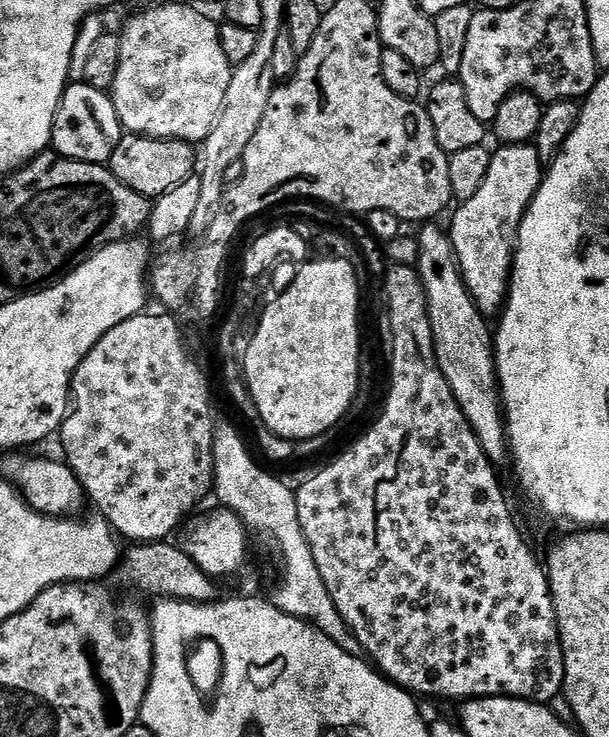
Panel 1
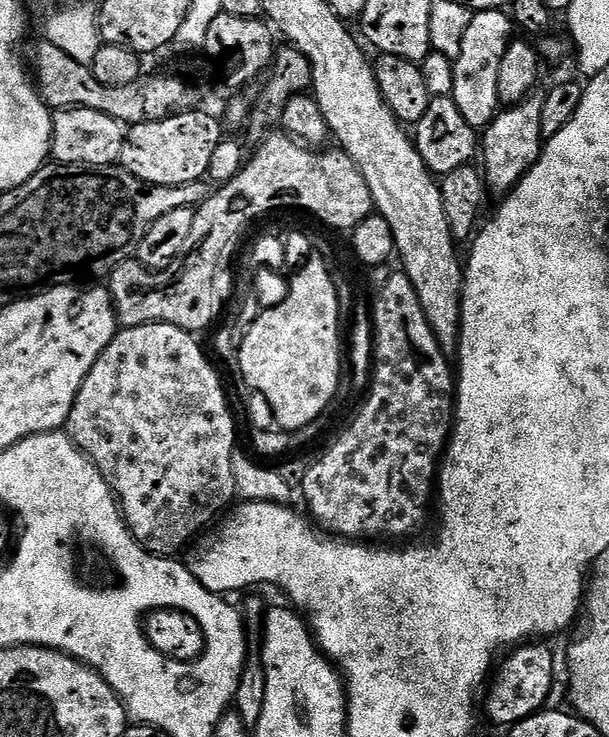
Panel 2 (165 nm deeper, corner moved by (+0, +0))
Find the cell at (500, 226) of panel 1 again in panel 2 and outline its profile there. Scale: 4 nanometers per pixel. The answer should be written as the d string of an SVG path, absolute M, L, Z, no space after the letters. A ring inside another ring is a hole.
M533 94L528 99L523 100L521 104L513 104L505 107L503 110L497 111L496 117L493 118L491 124L483 129L482 160L484 156L484 164L482 163L482 171L484 174L484 183L489 193L500 192L499 194L507 194L511 192L516 187L517 182L535 166L536 159L542 151L542 141L545 139L542 134L543 105L543 95Z

